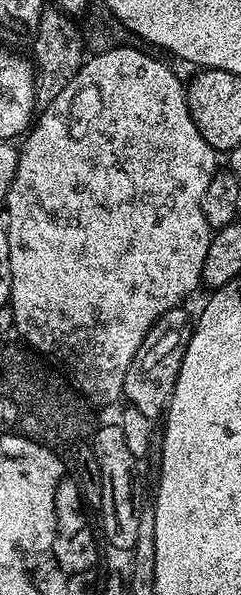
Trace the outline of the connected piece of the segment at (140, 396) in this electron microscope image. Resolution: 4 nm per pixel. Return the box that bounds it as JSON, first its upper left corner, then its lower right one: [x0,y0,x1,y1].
[123,306,193,422]

